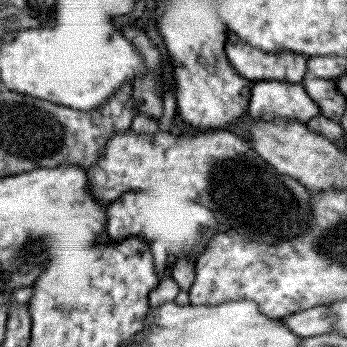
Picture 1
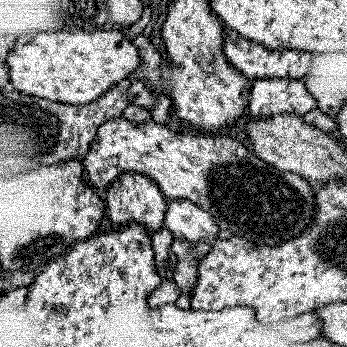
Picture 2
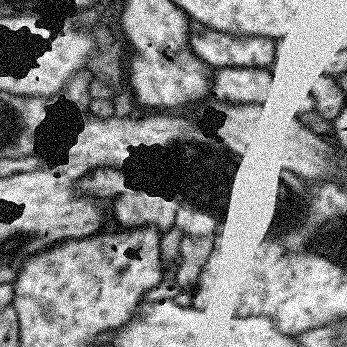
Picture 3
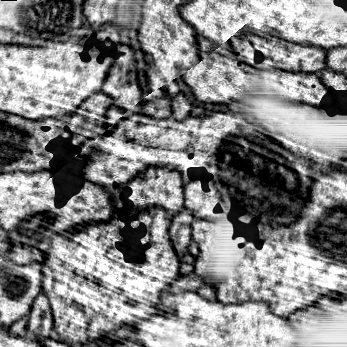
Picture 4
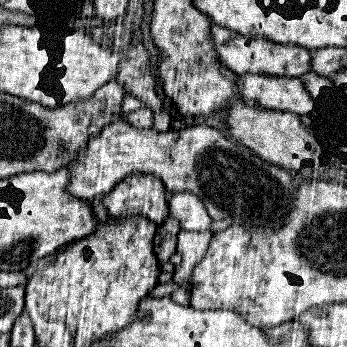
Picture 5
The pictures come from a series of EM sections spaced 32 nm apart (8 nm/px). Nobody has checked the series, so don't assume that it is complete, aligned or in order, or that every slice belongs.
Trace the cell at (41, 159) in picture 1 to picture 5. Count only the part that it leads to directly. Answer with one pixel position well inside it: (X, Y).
(6, 136)

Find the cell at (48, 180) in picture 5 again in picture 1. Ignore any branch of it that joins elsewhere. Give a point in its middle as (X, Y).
(30, 217)

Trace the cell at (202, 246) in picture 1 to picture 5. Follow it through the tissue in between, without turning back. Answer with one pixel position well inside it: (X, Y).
(186, 207)

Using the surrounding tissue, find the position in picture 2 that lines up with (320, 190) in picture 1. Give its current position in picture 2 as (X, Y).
(325, 184)

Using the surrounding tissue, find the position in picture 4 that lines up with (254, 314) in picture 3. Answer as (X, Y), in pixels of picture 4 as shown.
(254, 298)

